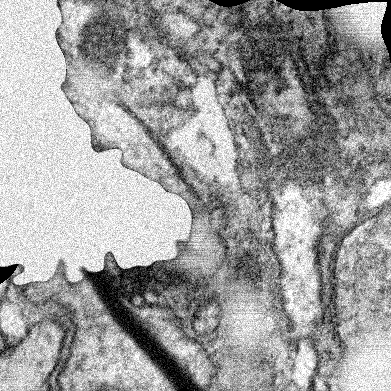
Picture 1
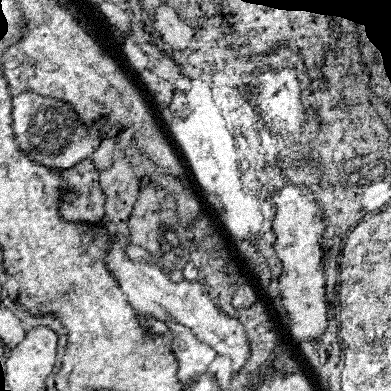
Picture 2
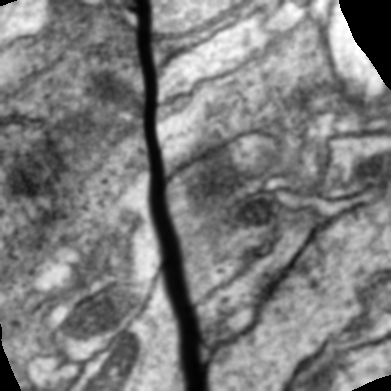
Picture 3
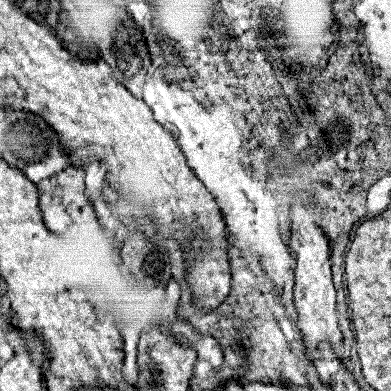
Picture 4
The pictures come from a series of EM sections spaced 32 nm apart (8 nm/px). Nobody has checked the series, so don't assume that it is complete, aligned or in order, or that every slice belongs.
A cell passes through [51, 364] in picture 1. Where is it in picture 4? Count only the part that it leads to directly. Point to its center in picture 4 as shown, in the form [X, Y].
[19, 382]

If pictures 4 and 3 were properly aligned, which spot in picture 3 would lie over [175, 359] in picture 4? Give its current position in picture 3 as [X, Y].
[343, 157]

